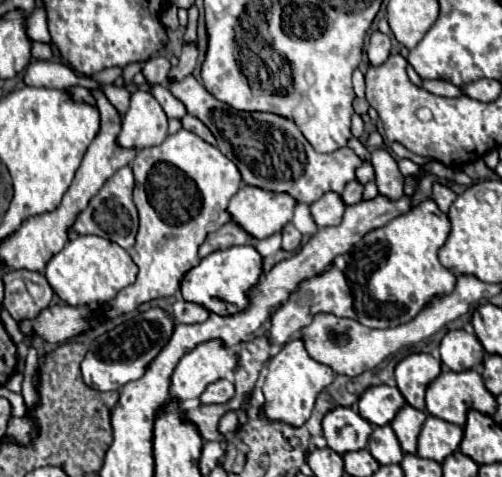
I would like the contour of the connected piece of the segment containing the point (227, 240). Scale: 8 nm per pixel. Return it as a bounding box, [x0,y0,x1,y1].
[199,221,257,259]

